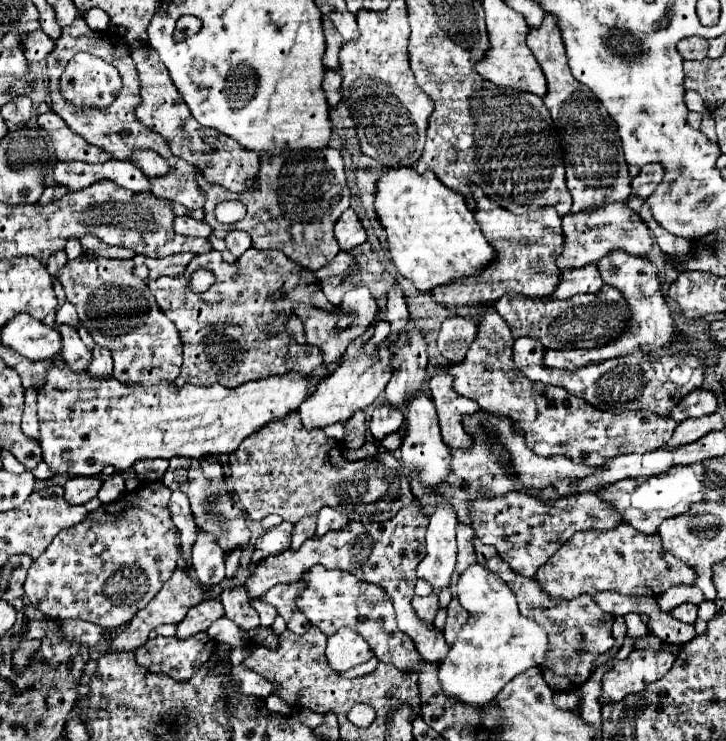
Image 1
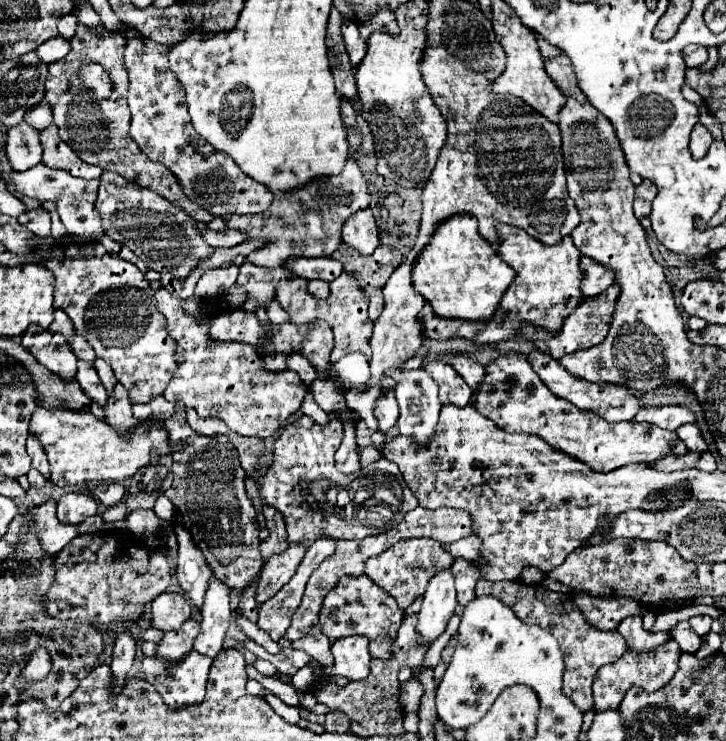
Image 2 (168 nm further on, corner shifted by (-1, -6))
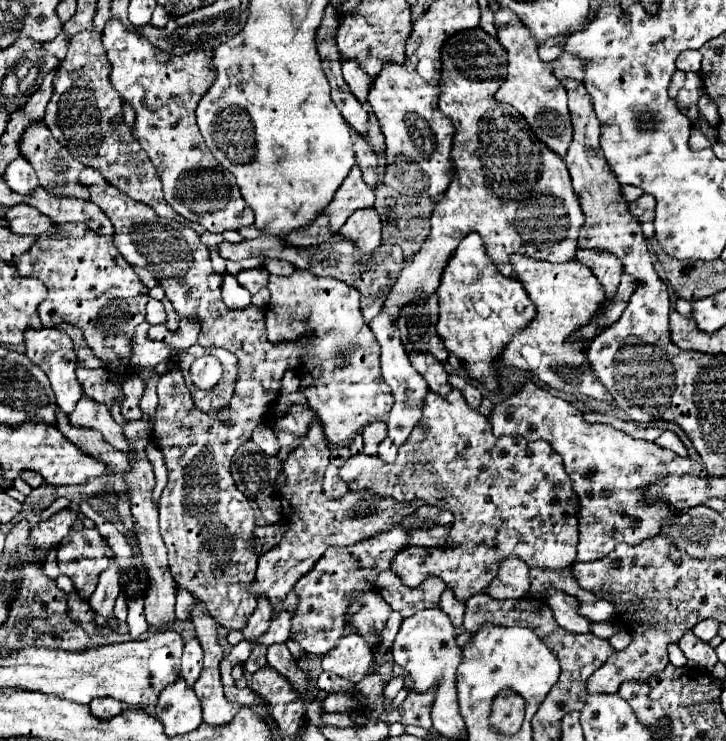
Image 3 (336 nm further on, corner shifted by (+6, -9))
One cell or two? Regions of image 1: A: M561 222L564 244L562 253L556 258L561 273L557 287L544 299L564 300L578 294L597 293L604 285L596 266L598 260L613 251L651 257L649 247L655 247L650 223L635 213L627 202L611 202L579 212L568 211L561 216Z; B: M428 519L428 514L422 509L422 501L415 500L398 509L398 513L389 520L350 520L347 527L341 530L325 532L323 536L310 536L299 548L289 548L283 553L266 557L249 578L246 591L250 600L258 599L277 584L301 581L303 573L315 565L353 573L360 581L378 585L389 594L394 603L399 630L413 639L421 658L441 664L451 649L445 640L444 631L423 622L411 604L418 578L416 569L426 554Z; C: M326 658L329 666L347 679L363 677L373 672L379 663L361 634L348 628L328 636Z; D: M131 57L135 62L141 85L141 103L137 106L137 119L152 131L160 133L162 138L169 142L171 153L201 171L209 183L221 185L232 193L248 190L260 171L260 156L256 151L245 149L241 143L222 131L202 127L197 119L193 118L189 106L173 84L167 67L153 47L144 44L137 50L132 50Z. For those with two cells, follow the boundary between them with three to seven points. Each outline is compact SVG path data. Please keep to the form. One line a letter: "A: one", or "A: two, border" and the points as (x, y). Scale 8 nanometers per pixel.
A: two, border (595, 264), (589, 263), (579, 268), (566, 269), (561, 272)
B: one
C: two, border (373, 656), (356, 664), (340, 674)
D: one

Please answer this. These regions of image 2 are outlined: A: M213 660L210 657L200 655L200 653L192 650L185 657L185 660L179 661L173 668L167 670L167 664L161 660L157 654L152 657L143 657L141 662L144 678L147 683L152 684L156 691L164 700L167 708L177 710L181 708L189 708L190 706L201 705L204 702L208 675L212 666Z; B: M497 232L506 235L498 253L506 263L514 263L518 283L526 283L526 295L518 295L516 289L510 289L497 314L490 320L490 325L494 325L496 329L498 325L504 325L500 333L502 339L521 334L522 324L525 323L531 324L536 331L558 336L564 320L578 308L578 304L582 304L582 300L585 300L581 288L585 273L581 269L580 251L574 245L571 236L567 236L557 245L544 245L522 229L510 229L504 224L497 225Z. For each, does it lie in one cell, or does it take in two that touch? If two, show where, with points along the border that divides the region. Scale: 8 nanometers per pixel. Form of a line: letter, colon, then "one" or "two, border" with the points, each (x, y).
A: one
B: one

